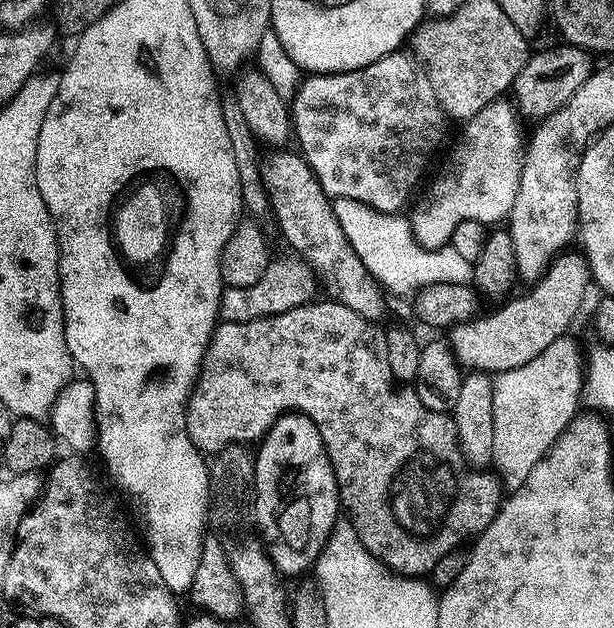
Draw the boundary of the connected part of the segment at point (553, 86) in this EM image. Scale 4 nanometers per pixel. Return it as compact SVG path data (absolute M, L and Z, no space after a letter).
M569 44L562 46L560 50L554 50L551 54L531 53L523 70L515 78L512 87L513 105L523 119L531 118L534 124L542 122L560 108L564 108L564 104L572 100L576 88L580 88L580 84L584 84L584 80L592 72L592 65L590 66L589 62L591 59L587 51Z

